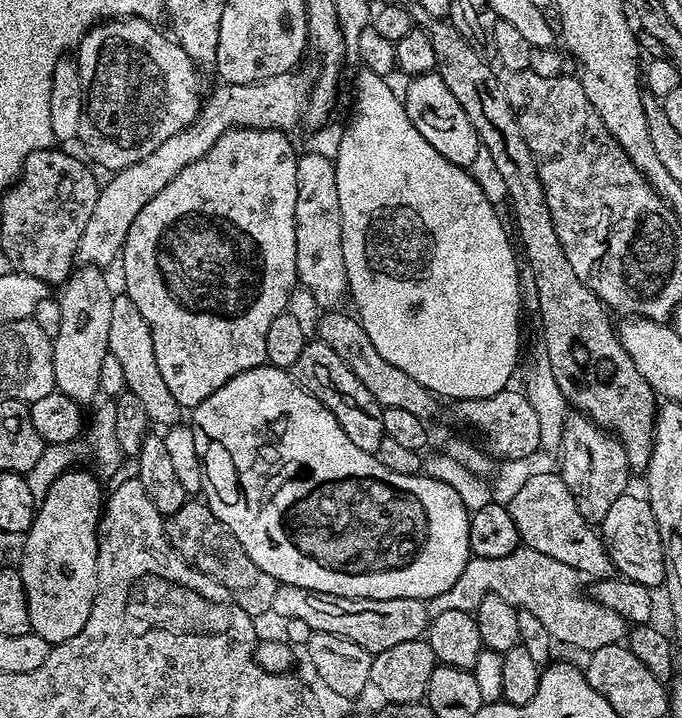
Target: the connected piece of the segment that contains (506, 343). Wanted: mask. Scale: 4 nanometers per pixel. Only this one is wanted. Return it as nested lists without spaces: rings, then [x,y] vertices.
[[[360,70],[356,76],[356,117],[347,121],[342,146],[334,161],[336,181],[338,182],[338,210],[342,214],[342,258],[346,262],[346,278],[348,279],[347,295],[352,296],[355,315],[360,321],[362,330],[366,330],[370,342],[374,342],[374,350],[390,362],[390,366],[398,366],[398,370],[410,374],[414,382],[422,382],[426,390],[437,397],[449,396],[449,401],[469,400],[470,398],[486,398],[490,394],[498,394],[509,387],[512,371],[516,368],[516,359],[520,356],[520,312],[522,313],[522,293],[520,291],[521,265],[516,265],[518,252],[510,239],[510,232],[504,229],[500,216],[494,205],[488,201],[484,188],[471,175],[467,168],[459,168],[454,162],[442,158],[422,134],[410,122],[404,109],[403,99],[388,85],[385,77],[367,70]]]

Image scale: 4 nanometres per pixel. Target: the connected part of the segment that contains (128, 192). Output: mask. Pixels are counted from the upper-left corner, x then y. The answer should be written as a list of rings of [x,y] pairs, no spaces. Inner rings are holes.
[[[217,83],[212,97],[203,101],[202,107],[196,120],[190,126],[186,126],[174,138],[166,138],[154,154],[142,158],[142,162],[134,162],[130,166],[119,169],[116,176],[107,185],[100,189],[100,197],[94,206],[94,214],[90,214],[90,222],[86,222],[86,230],[82,234],[82,242],[76,251],[77,261],[84,266],[95,266],[101,270],[107,269],[107,264],[112,259],[119,257],[124,251],[126,234],[138,218],[138,210],[150,202],[159,194],[165,186],[179,174],[190,162],[198,162],[202,154],[222,138],[231,128],[241,126],[255,126],[257,128],[279,128],[288,130],[288,120],[296,115],[296,92],[288,96],[288,108],[284,104],[276,104],[272,100],[272,92],[268,88],[253,88],[251,84],[225,84]]]

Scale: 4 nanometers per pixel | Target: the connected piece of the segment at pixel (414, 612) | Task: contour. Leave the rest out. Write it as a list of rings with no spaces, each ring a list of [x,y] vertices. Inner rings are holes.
[[[280,584],[277,587],[272,612],[280,615],[281,621],[290,619],[305,621],[313,632],[341,636],[373,654],[390,650],[390,646],[399,646],[402,642],[421,639],[428,631],[430,619],[427,603],[414,598],[382,598],[381,600],[346,598],[289,584]]]

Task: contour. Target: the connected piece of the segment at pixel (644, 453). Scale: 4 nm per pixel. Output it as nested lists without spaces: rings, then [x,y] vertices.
[[[413,7],[411,13],[413,21],[427,32],[434,46],[440,77],[449,87],[450,94],[458,98],[462,110],[466,110],[466,118],[470,118],[470,126],[474,126],[478,134],[481,149],[492,159],[508,191],[512,214],[516,218],[514,236],[518,244],[520,239],[523,259],[524,256],[528,259],[527,271],[532,273],[534,286],[538,286],[538,315],[540,328],[544,331],[542,350],[550,358],[550,370],[554,370],[558,390],[562,390],[575,411],[584,413],[599,428],[613,433],[626,452],[629,469],[633,473],[643,473],[650,462],[652,439],[656,433],[656,391],[642,374],[638,374],[638,366],[634,366],[630,354],[626,354],[617,329],[607,320],[609,309],[582,282],[582,278],[574,274],[570,261],[566,259],[550,218],[550,206],[546,206],[536,159],[530,146],[526,146],[526,138],[522,138],[522,130],[506,98],[501,77],[496,77],[497,69],[483,60],[462,34],[458,34],[451,20],[439,20],[424,8]]]

